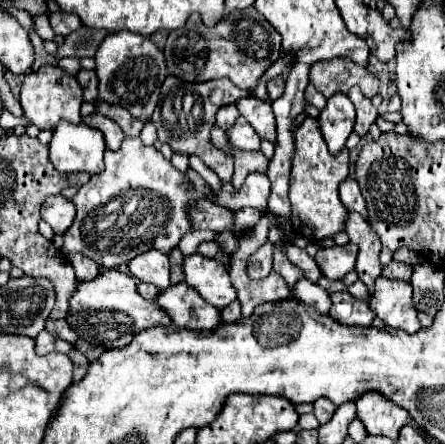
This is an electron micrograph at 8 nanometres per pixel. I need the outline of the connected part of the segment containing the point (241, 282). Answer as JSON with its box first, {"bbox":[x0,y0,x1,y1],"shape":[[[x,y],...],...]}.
{"bbox":[227,255,291,317],"shape":[[[233,255],[229,259],[227,269],[231,275],[231,283],[237,291],[237,299],[241,303],[243,317],[251,317],[253,309],[261,303],[285,301],[291,297],[287,283],[277,273],[269,273],[265,279],[253,281],[247,275],[247,257],[243,257],[243,255]]]}

